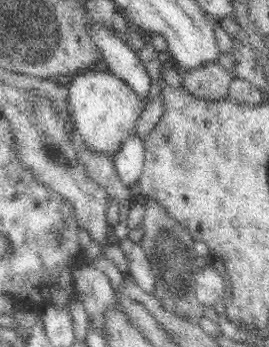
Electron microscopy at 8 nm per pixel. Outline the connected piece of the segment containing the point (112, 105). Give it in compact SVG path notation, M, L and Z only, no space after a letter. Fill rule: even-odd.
M98 68L88 73L82 71L65 82L70 88L67 101L76 130L92 150L112 156L125 137L133 133L136 120L148 101L143 101L130 84L109 69Z

